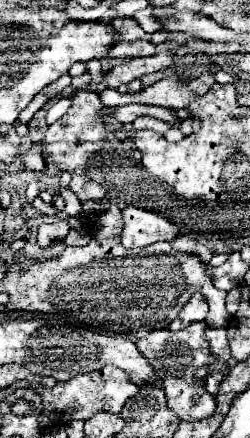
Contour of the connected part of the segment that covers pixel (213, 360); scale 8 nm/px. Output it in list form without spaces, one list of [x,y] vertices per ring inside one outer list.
[[[197,321],[197,323],[191,323],[183,331],[159,329],[159,331],[151,331],[145,339],[137,339],[135,341],[137,349],[155,367],[157,377],[161,379],[161,385],[165,389],[169,409],[175,411],[181,421],[205,419],[205,417],[209,417],[215,411],[215,399],[207,393],[207,387],[203,383],[195,383],[197,369],[205,367],[205,365],[207,365],[209,373],[227,369],[227,363],[211,353],[209,343],[205,339],[205,329],[207,329],[207,323],[205,321]]]

